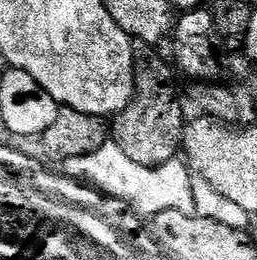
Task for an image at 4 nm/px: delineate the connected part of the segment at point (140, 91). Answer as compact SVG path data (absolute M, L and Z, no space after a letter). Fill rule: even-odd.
M134 42L133 45L133 100L111 119L111 139L119 149L127 153L131 160L147 167L163 166L165 162L178 158L183 147L187 114L181 108L181 99L177 96L177 87L173 84L174 68L168 58L160 59L154 48L148 43Z

